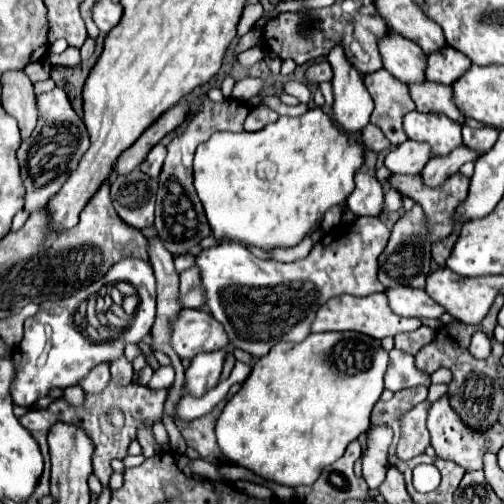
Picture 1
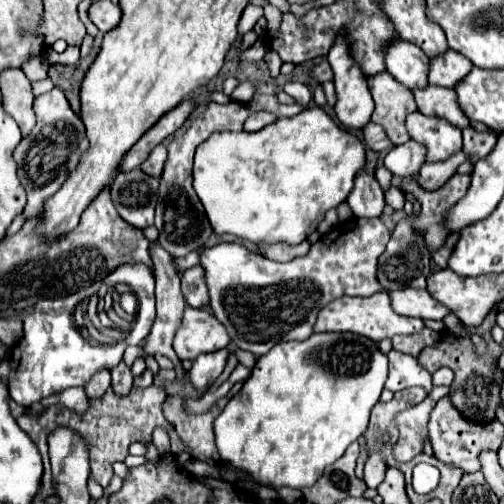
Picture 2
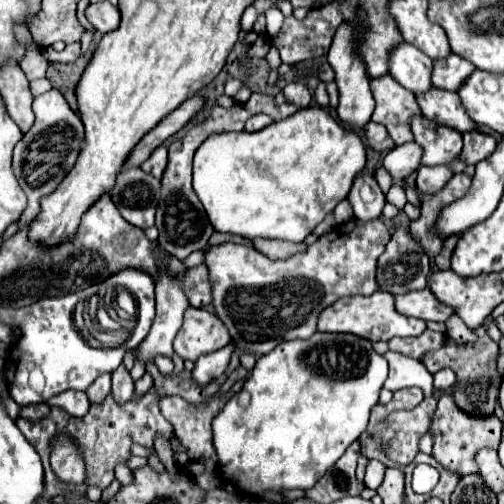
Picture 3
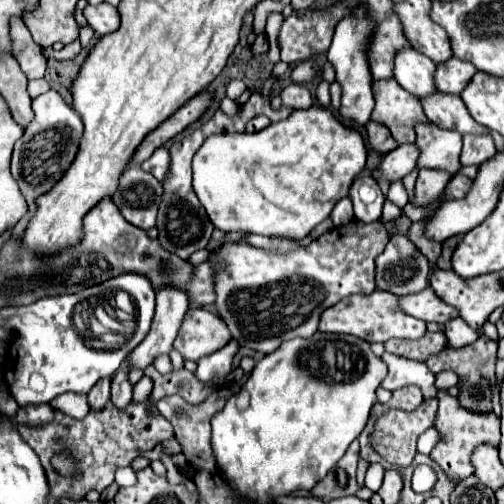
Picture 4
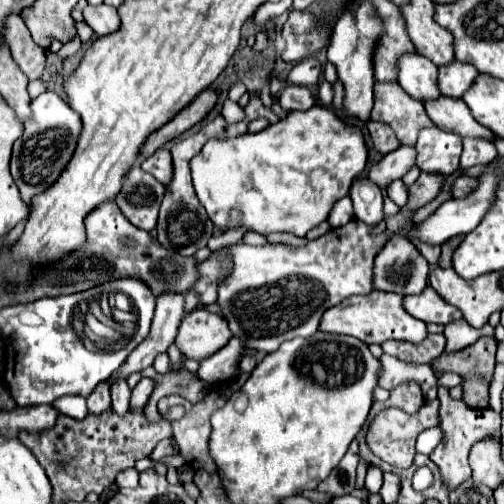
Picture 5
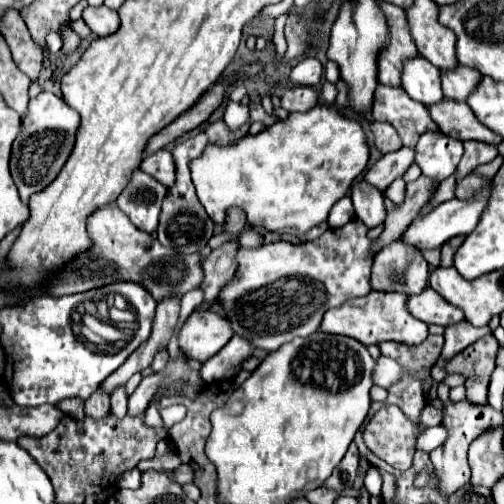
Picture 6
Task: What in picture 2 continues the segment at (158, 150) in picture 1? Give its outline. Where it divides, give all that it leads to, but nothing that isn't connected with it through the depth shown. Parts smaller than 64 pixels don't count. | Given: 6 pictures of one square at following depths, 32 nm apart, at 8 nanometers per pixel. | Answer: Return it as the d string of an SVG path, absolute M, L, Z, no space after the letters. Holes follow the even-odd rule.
M158 144L152 154L148 156L148 160L140 166L146 174L154 176L154 178L160 178L162 174L162 168L164 168L164 160L166 160L166 146L164 144Z

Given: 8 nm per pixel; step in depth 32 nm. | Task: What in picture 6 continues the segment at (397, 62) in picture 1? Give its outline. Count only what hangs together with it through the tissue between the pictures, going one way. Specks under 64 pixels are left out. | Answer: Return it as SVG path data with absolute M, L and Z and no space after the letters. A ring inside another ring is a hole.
M422 56L406 60L402 70L402 88L408 92L408 96L424 106L432 106L440 100L444 100L442 88L440 88L440 70L432 66Z

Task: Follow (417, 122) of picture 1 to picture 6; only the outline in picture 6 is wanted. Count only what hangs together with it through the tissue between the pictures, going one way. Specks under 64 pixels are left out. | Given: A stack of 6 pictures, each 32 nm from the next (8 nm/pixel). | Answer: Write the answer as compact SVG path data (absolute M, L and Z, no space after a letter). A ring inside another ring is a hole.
M424 132L416 146L416 164L422 168L422 176L440 184L444 178L456 172L456 166L464 154L462 142L442 132Z

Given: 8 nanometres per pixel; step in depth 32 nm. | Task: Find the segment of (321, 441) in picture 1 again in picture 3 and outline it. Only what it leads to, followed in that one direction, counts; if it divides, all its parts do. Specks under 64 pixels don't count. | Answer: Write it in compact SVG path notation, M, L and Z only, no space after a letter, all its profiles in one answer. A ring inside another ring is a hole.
M320 334L308 340L292 340L278 344L274 352L264 354L244 388L250 392L250 404L240 408L236 398L230 398L222 412L212 420L214 448L218 454L220 472L238 484L242 492L264 496L266 490L308 490L324 472L338 462L346 448L366 430L370 410L378 402L380 388L388 376L388 362L372 350L372 342L354 334Z

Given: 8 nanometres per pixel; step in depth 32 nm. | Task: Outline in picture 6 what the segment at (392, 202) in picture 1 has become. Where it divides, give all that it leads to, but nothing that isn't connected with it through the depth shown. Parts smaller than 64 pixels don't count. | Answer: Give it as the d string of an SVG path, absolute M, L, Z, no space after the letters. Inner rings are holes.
M396 178L386 190L384 190L384 196L390 198L394 204L400 204L404 200L404 180L402 178Z

